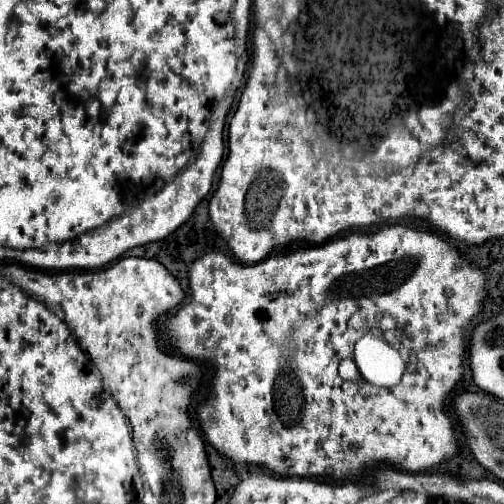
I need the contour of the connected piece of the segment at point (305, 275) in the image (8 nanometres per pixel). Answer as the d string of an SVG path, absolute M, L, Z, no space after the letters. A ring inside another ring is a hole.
M393 225L393 227L383 227L369 235L351 233L343 239L331 239L319 245L307 245L307 247L287 251L287 253L273 253L257 265L241 265L233 261L231 257L223 255L221 251L215 251L215 253L203 255L189 267L189 283L191 283L191 301L183 305L173 317L163 319L163 325L167 329L169 341L183 355L209 363L215 369L213 391L197 409L197 415L199 415L199 423L203 427L207 441L225 457L237 463L265 465L267 469L275 471L281 477L327 477L331 481L339 481L339 479L345 479L345 473L357 475L369 467L375 467L377 463L385 463L385 465L391 463L393 467L417 473L417 471L431 469L443 459L449 459L455 455L457 441L455 441L454 420L449 413L447 400L453 392L453 385L461 379L461 373L463 373L463 357L465 357L463 331L471 323L471 319L481 311L481 301L485 299L485 275L477 267L463 261L457 255L457 251L439 235L429 233L429 231L417 231L403 225ZM357 311L363 311L367 319L371 319L373 315L391 315L397 329L401 329L407 337L417 339L415 371L405 371L397 385L377 387L365 379L345 381L339 377L339 371L337 371L339 363L347 357L353 357L353 345L365 333L365 331L355 331L347 325L349 319Z

